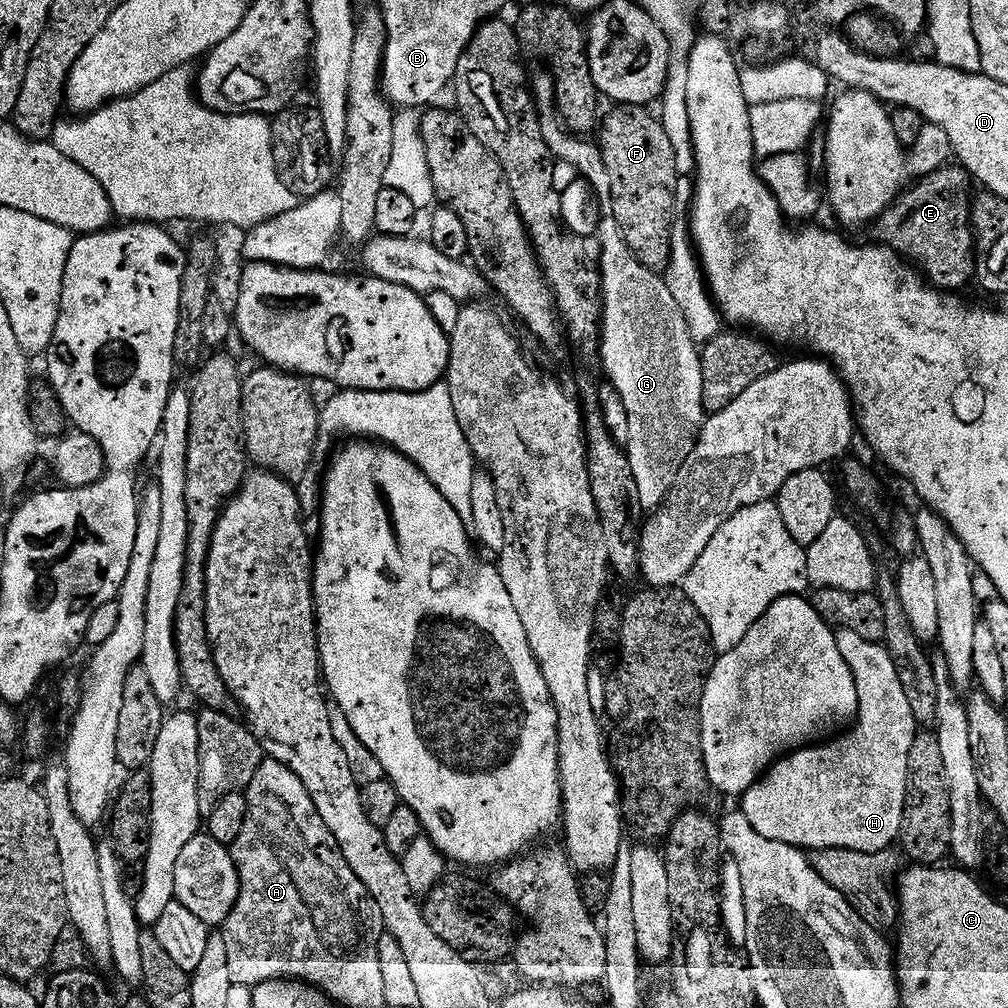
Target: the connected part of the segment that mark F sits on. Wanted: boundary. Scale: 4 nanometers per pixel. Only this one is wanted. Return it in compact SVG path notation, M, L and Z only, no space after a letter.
M616 106L613 112L603 117L598 128L598 147L606 174L610 174L610 214L618 222L620 232L626 238L630 250L646 267L653 270L664 270L671 258L671 230L675 212L675 172L674 149L670 146L669 135L663 130L659 115L651 116L644 106Z

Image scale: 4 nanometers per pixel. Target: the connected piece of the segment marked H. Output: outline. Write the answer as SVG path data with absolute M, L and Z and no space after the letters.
M850 630L837 631L836 641L838 650L842 650L842 658L846 658L846 666L850 666L854 674L854 686L858 686L856 719L854 727L848 730L853 732L845 731L844 740L832 738L819 746L789 752L777 760L754 786L744 791L742 811L750 826L754 826L754 830L758 830L762 838L786 842L801 850L845 848L887 852L900 839L908 785L910 746L914 746L918 725L914 710L910 710L910 701L902 691L898 670L894 670L894 662L883 643L866 642L866 638L861 638Z

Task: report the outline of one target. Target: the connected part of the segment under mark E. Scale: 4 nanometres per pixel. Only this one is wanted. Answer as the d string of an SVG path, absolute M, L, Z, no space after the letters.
M949 162L943 168L936 168L919 182L913 183L903 194L897 196L890 207L879 216L874 222L875 239L911 261L926 277L927 283L941 290L960 290L956 288L962 287L967 280L971 281L976 270L972 188L974 189L974 181L969 176L968 169L959 163Z

